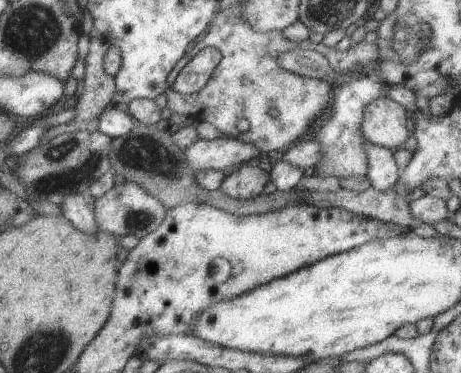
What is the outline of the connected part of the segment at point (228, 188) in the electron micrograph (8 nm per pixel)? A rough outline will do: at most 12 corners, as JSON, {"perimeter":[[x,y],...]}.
{"perimeter":[[244,163],[219,190],[237,200],[262,194],[269,174]]}

